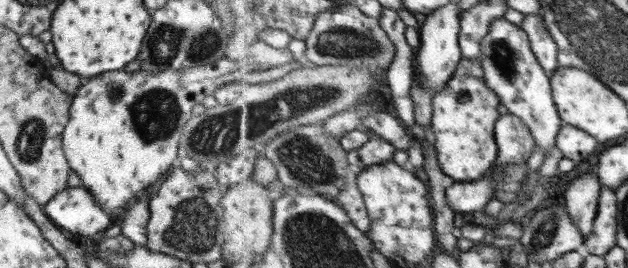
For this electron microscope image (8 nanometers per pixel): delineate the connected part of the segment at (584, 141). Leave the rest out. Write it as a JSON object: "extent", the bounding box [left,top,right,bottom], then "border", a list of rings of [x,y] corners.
{"extent":[557,123,599,164],"border":[[[567,123],[558,132],[557,145],[563,151],[565,158],[569,158],[577,164],[577,162],[589,158],[597,150],[599,142],[587,131]]]}

